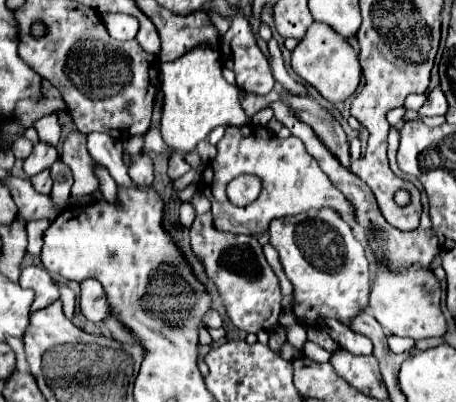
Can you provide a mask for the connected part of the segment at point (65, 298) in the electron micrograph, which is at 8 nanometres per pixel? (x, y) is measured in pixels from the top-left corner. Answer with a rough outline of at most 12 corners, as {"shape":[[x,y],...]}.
{"shape":[[67,283],[61,289],[63,311],[71,319],[75,313],[75,293]]}

